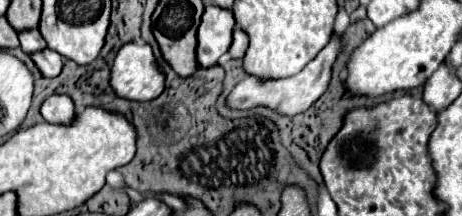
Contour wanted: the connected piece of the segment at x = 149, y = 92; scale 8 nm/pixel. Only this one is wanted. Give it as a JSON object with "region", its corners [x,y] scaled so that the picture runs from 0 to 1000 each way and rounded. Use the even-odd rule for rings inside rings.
{"region":[[[314,194],[262,213],[236,370],[253,444],[288,472],[331,463],[357,417],[357,352],[344,333],[331,231]]]}

